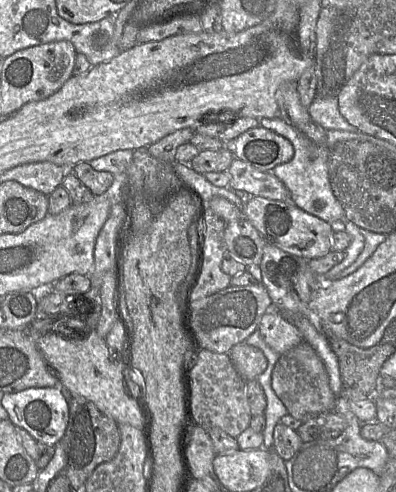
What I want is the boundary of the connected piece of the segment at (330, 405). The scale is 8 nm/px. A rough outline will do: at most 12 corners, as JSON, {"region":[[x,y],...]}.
{"region":[[306,341],[280,356],[271,384],[301,423],[332,412],[324,363]]}

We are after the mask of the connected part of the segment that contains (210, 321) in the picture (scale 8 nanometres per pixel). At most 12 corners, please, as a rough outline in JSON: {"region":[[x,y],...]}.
{"region":[[261,283],[190,303],[202,349],[228,353],[272,301]]}

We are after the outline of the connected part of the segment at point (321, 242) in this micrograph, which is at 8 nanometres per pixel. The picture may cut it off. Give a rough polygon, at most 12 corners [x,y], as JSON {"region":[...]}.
{"region":[[252,197],[242,216],[265,241],[311,260],[333,231],[293,203]]}

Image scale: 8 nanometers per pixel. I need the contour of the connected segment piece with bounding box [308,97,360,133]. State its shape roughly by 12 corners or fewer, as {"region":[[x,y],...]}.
{"region":[[317,98],[311,120],[325,130],[360,132],[340,114],[337,98]]}

